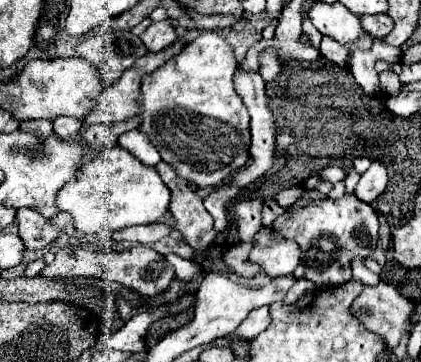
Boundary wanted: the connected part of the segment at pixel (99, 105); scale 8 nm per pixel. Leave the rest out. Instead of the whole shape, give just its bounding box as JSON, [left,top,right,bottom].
[83,43,183,125]

